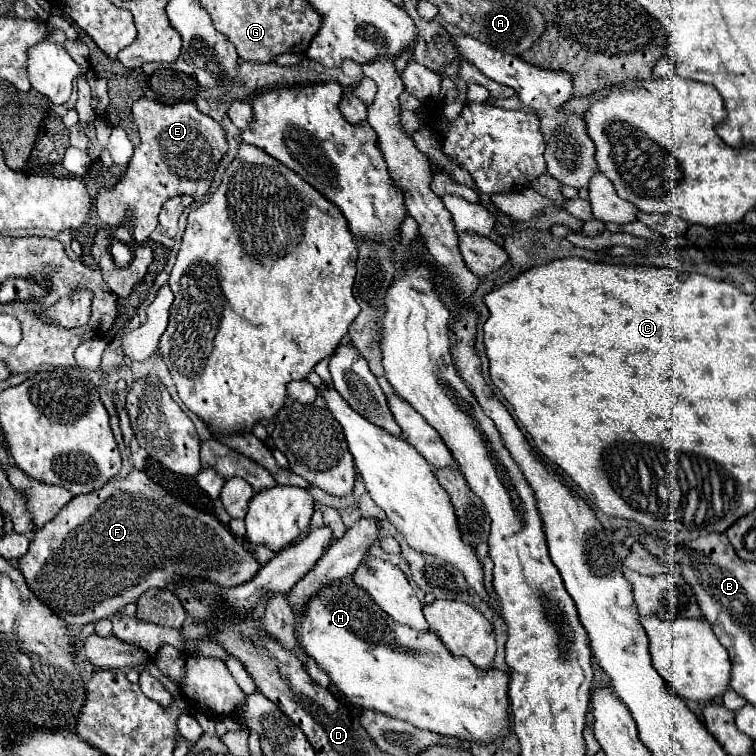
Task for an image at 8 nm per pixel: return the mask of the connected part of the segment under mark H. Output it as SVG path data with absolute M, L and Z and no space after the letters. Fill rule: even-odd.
M342 579L320 589L306 601L306 609L294 627L298 645L328 673L330 681L344 693L348 703L360 709L386 713L388 717L402 719L418 729L428 729L442 735L452 735L466 741L490 743L506 733L508 709L508 675L502 671L476 669L468 659L454 657L436 637L436 633L418 633L402 627L392 617L384 615L352 579Z

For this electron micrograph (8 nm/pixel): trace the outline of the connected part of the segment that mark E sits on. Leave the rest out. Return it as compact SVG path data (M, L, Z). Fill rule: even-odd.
M142 97L132 105L132 117L140 145L134 149L118 187L100 191L96 213L110 227L132 225L134 241L144 243L158 227L158 213L168 199L190 195L198 201L210 189L216 165L226 153L226 139L224 129L214 119L200 113L194 103L168 107Z

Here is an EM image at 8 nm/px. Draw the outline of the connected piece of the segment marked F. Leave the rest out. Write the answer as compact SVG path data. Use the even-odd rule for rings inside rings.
M132 469L126 479L110 479L102 489L76 495L60 513L40 527L24 557L18 559L28 589L40 597L68 627L84 627L118 613L124 605L134 603L146 589L164 587L174 575L204 577L222 589L232 589L250 581L260 565L236 541L236 537L210 513L202 513L156 485L146 473Z

